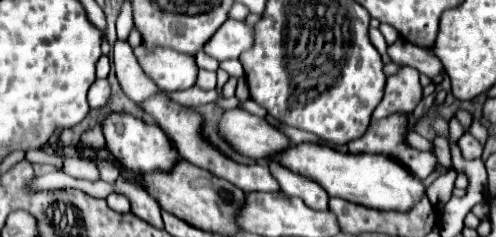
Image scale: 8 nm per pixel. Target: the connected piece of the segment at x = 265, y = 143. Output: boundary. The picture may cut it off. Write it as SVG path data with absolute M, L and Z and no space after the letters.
M242 108L226 110L218 122L218 132L236 152L256 160L288 148L288 138L278 128Z

